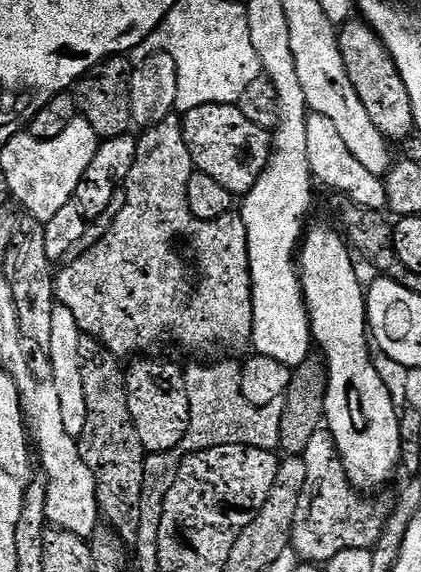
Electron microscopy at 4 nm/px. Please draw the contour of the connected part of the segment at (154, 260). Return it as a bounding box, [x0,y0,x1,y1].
[54,113,252,361]

